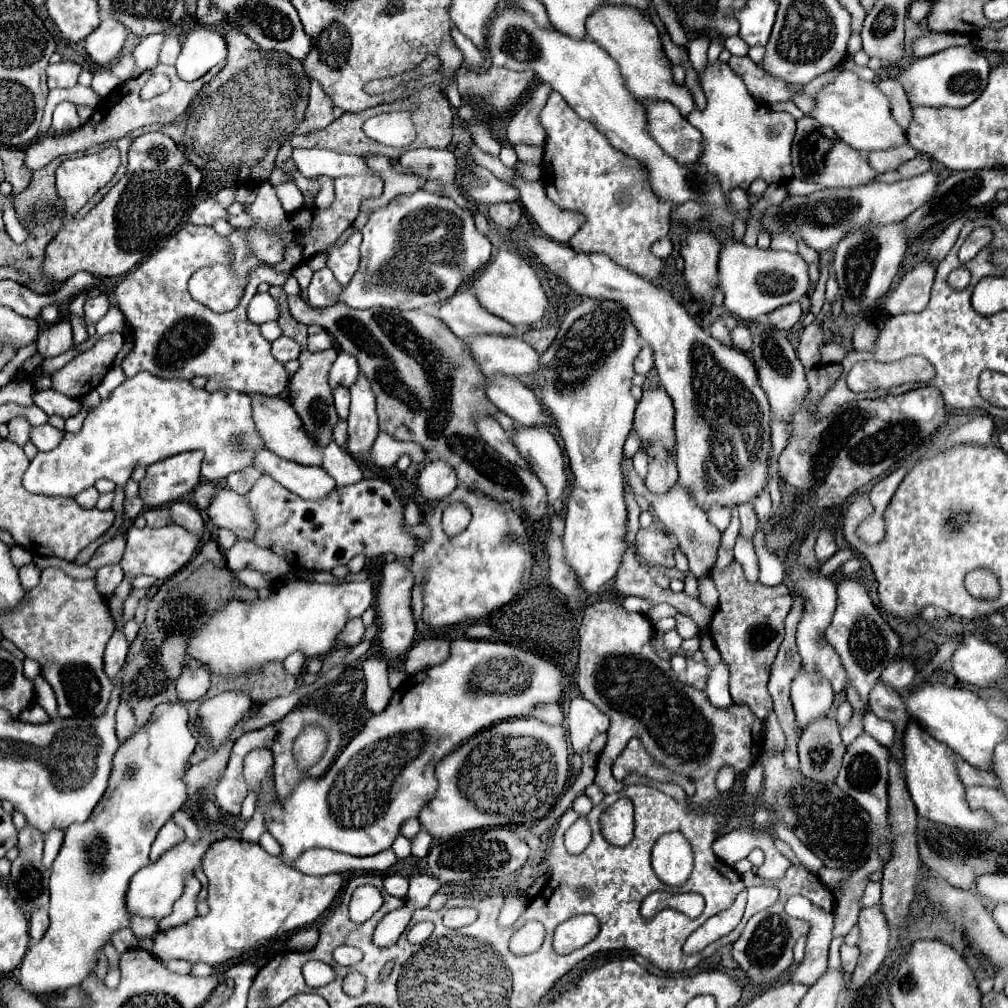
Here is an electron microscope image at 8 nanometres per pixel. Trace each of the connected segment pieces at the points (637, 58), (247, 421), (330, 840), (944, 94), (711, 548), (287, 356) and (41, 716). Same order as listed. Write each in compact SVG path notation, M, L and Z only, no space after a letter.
M603 4L597 12L593 12L587 20L587 36L597 42L621 68L621 74L627 80L627 88L639 100L667 100L679 108L683 116L695 110L695 100L687 86L677 86L671 74L671 60L665 56L661 38L651 20L635 10L625 6Z
M141 372L125 380L119 388L115 388L109 398L101 400L99 406L89 412L83 422L83 428L77 434L65 432L61 444L55 450L39 452L31 460L23 476L23 486L31 494L45 496L77 496L89 486L94 486L101 478L109 478L117 486L125 486L131 472L139 464L153 464L187 450L203 450L203 474L211 472L211 482L221 482L231 472L239 472L241 468L253 466L253 452L257 452L257 448L265 448L265 442L261 440L261 436L257 436L253 424L251 404L253 398L243 392L207 392L203 388L195 388L189 380L159 380L149 372Z
M453 640L449 658L443 664L409 676L395 690L389 706L367 720L365 728L347 744L323 776L299 780L287 798L273 796L263 804L265 826L281 846L281 862L293 866L293 862L311 848L329 848L351 856L369 856L391 848L399 836L399 826L407 818L417 818L425 800L437 790L433 770L443 756L499 720L529 716L531 708L541 702L559 702L561 690L561 670L547 660L543 662L543 658L533 652L487 640Z
M969 44L969 46L955 46L949 50L931 54L927 58L915 60L913 64L905 66L899 72L899 80L913 106L965 108L973 100L977 100L977 96L985 90L987 74L989 74L987 58L979 54L975 46Z
M625 462L625 478L629 482L629 486L633 488L635 494L643 494L649 502L651 502L651 508L653 508L653 514L661 520L661 524L677 538L677 544L679 548L685 552L687 560L689 560L689 570L695 574L695 576L705 576L711 572L711 568L715 566L715 560L717 560L717 550L721 546L721 532L709 522L707 514L695 504L695 500L689 496L689 492L681 486L675 486L671 488L667 494L661 494L661 496L655 496L647 490L645 482L637 476L635 468L631 462Z
M281 336L273 342L273 356L285 364L289 360L297 360L299 358L299 352L301 352L301 346L293 340L293 338L287 338L287 336Z
M35 704L35 706L31 706L29 710L25 710L25 712L19 716L19 720L37 724L37 722L47 722L47 720L51 720L51 718L49 718L49 714L47 714L39 704Z

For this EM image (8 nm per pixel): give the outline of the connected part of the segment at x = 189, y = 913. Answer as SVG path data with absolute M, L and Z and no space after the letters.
M193 874L185 876L183 896L175 902L173 912L159 922L159 930L171 928L171 926L181 926L181 924L193 920L197 916L197 894L199 894L199 890L201 890L199 880Z

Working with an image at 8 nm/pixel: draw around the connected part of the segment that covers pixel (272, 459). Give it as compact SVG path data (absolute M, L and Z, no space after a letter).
M269 450L257 452L255 466L305 500L323 500L335 488L335 480L323 468L283 460Z

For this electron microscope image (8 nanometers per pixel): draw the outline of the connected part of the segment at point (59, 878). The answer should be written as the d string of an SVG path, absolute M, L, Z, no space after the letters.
M177 702L157 706L147 726L137 730L125 744L119 746L105 796L91 812L87 822L71 824L65 830L63 846L51 868L51 926L45 938L27 950L19 968L19 984L25 992L39 996L79 986L89 974L93 974L97 966L97 956L111 940L111 934L129 926L131 920L129 912L125 910L129 880L137 870L149 864L149 848L157 832L173 816L173 812L181 810L181 804L187 800L187 786L181 782L181 776L187 770L187 760L195 750L195 744L197 740L187 728L187 708Z

